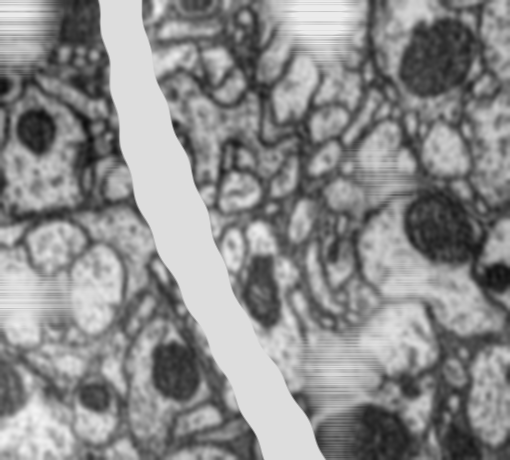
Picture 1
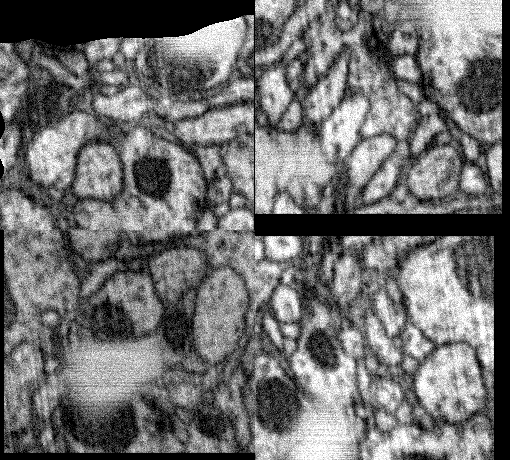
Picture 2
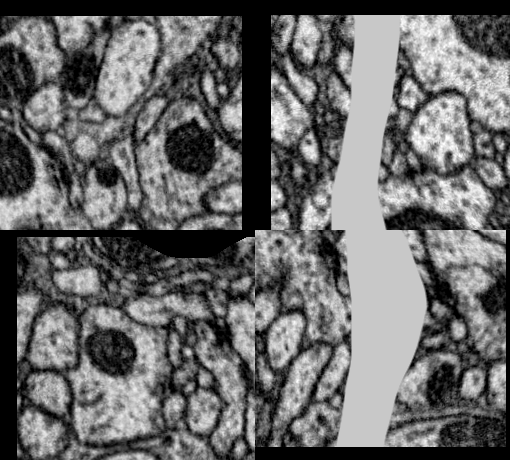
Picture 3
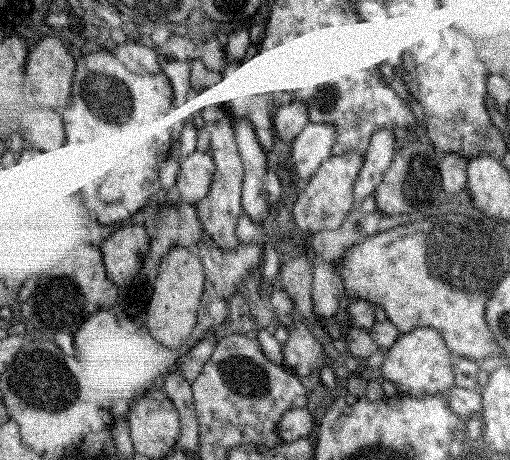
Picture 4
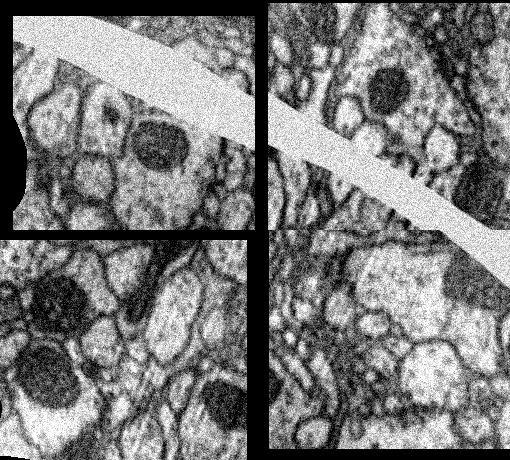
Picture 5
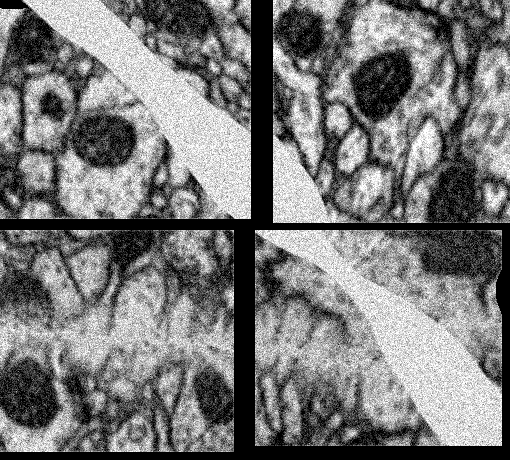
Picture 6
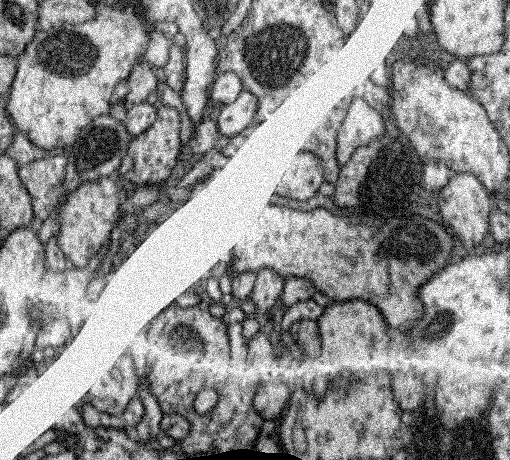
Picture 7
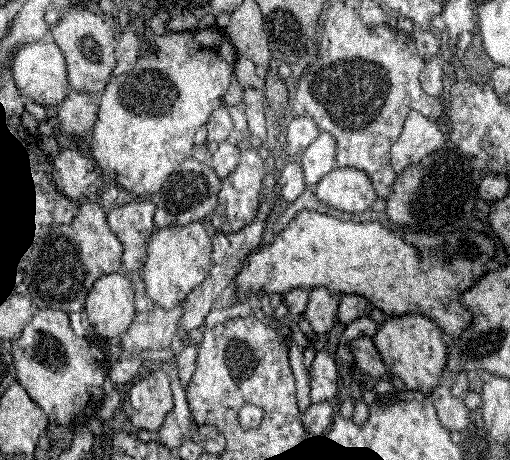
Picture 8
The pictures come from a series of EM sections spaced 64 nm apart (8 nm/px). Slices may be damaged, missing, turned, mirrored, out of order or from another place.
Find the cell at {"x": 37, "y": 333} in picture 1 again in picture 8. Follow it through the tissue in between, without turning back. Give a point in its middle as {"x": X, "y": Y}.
{"x": 110, "y": 305}

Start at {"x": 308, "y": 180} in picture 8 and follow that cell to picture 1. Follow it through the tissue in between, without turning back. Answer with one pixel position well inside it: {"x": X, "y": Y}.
{"x": 290, "y": 100}

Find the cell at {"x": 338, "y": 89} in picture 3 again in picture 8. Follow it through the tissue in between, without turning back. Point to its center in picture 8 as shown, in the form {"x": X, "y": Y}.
{"x": 367, "y": 360}

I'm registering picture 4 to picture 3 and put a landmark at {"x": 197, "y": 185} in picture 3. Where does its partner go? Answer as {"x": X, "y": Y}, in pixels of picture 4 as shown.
{"x": 256, "y": 414}

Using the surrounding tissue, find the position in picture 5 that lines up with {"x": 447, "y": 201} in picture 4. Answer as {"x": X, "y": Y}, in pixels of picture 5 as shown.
{"x": 501, "y": 209}

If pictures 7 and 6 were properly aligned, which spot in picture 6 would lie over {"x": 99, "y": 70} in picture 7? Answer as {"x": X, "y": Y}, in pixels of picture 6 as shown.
{"x": 137, "y": 154}

